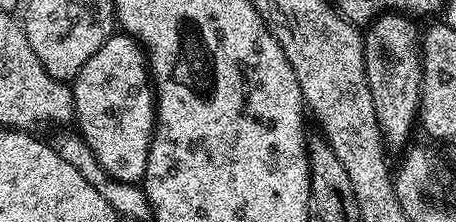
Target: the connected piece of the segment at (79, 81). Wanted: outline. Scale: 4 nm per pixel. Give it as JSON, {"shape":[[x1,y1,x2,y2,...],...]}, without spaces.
{"shape":[[123,32,113,33,107,38,82,64,76,77,70,83,72,87,72,108,75,121,80,121,78,134,94,154,98,164,115,182,139,183,143,179,148,159,148,149,152,143,152,129,156,126,156,96,150,85,148,59,143,46,134,38,129,38]]}

